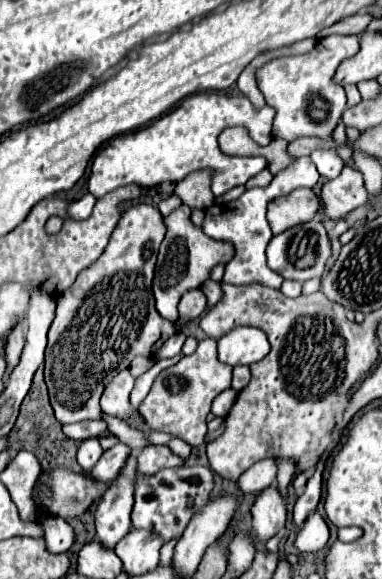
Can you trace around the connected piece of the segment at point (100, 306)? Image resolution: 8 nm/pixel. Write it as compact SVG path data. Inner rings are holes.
M150 204L130 206L120 216L120 222L112 232L104 254L92 266L82 270L76 282L58 296L56 318L48 332L44 378L50 392L50 404L60 424L100 418L98 400L104 390L104 384L108 384L122 368L128 368L134 356L152 356L154 346L158 346L162 340L176 334L180 320L172 323L160 318L152 302L154 264L156 264L156 254L158 254L160 242L164 240L164 234L166 234L166 224L158 208Z

